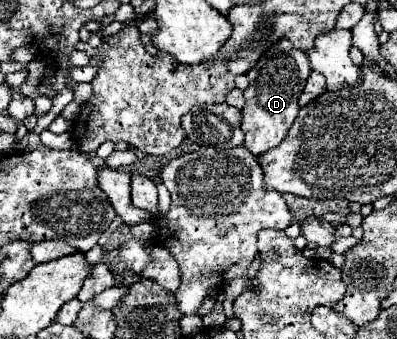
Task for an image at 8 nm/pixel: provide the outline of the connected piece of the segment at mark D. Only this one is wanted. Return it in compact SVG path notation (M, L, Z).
M282 39L282 43L270 47L270 53L266 53L258 61L258 67L252 67L252 71L248 73L250 85L244 89L246 105L242 109L242 131L246 135L244 147L252 155L258 157L260 153L280 145L280 141L286 137L300 111L298 97L304 91L310 71L312 69L306 53L294 49L288 39Z

